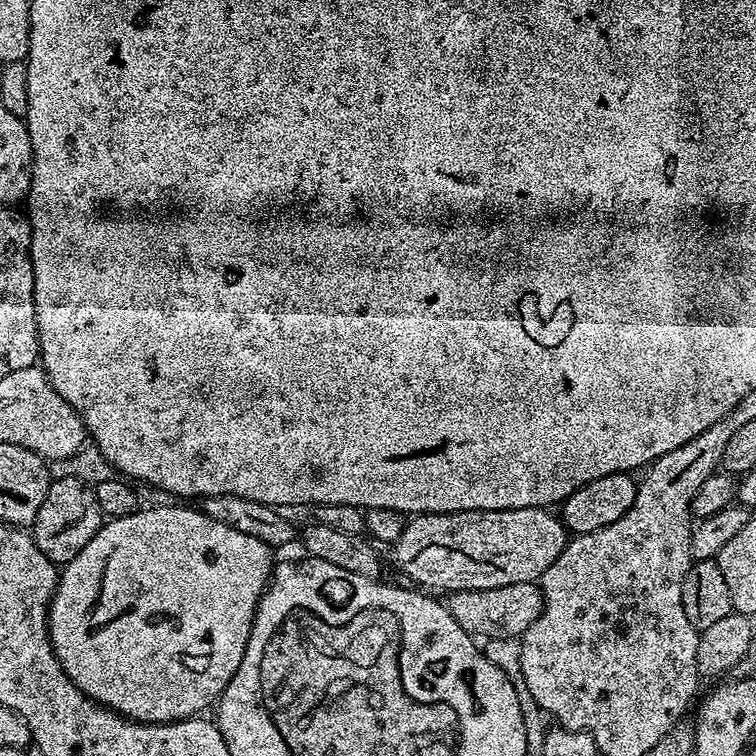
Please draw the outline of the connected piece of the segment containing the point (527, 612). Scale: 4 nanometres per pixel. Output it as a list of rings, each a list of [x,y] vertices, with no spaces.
[[[514,582],[510,586],[498,586],[477,592],[454,592],[447,597],[448,612],[473,638],[515,640],[523,637],[524,631],[535,622],[544,609],[544,593],[533,582]]]

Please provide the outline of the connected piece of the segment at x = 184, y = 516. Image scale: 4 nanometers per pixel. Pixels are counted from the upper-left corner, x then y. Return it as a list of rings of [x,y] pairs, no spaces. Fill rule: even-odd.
[[[144,506],[128,517],[109,519],[101,524],[98,534],[94,534],[94,538],[90,538],[90,542],[86,542],[78,554],[74,554],[71,562],[59,569],[56,589],[48,603],[48,637],[54,654],[70,682],[74,682],[82,694],[119,716],[125,716],[127,720],[136,720],[140,724],[169,724],[175,720],[199,717],[203,708],[211,709],[219,701],[242,662],[256,607],[272,575],[272,556],[273,549],[266,542],[258,542],[258,538],[250,538],[250,534],[242,534],[222,522],[214,522],[214,518],[207,516],[203,510],[196,509],[195,512],[192,508]]]

